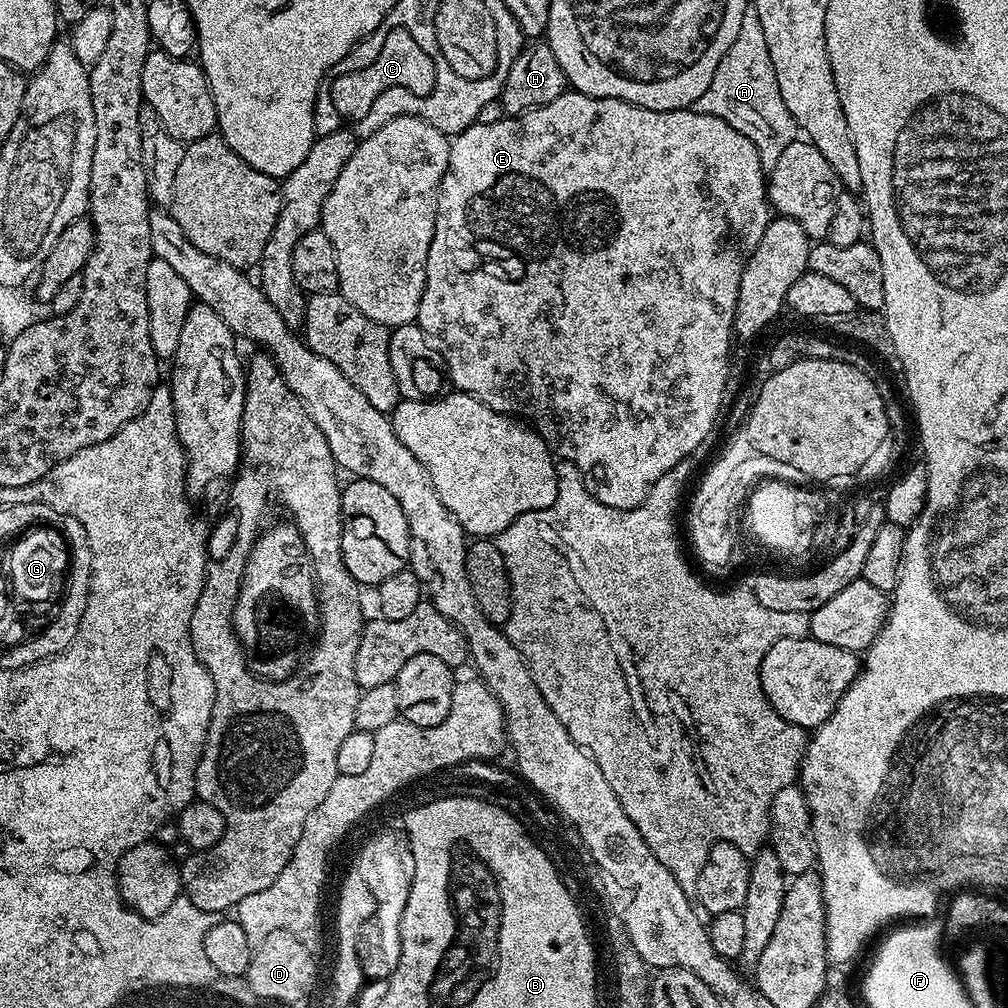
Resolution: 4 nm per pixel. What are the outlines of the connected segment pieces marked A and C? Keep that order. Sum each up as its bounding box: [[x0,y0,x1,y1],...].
[[691,6,798,170],[326,28,434,130]]

